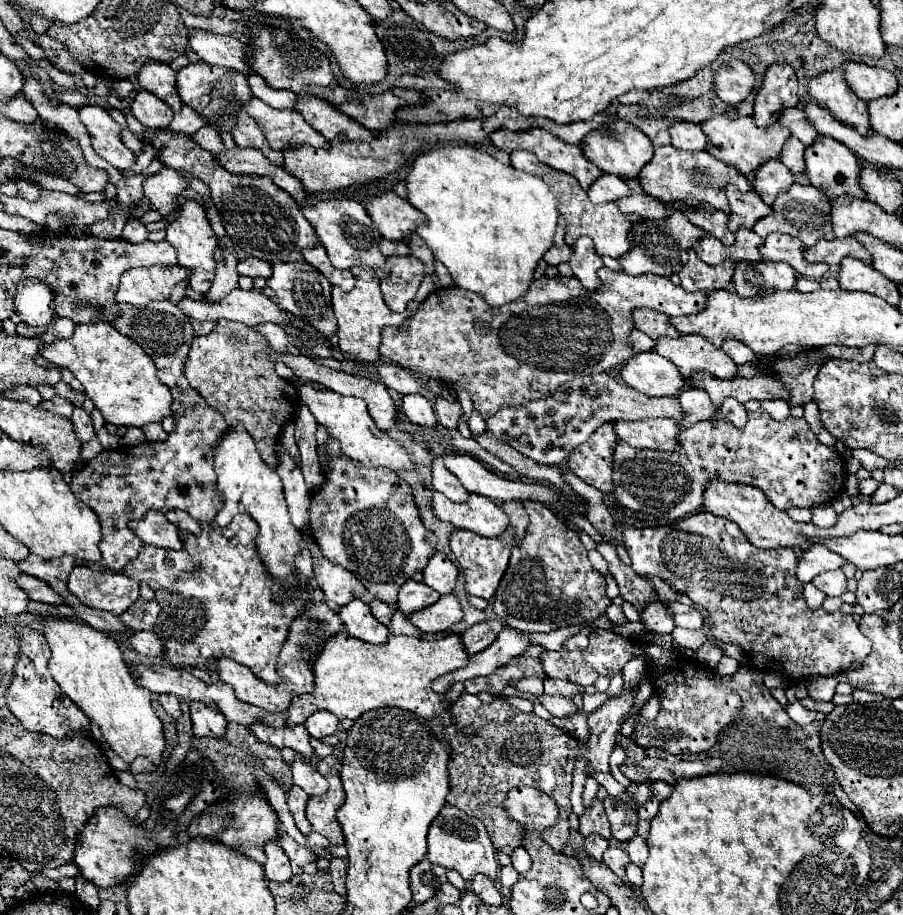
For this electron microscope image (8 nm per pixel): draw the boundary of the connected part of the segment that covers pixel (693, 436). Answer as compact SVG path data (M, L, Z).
M765 410L749 412L747 424L743 428L735 428L731 422L727 422L721 416L703 420L691 426L691 430L681 432L679 448L675 452L639 450L625 442L619 442L619 446L615 448L615 462L613 462L615 498L629 510L645 512L665 520L681 520L703 508L703 490L707 488L707 482L711 482L713 478L721 478L723 482L733 482L733 484L757 486L779 510L789 510L793 506L813 508L817 504L831 502L843 492L845 464L843 464L843 456L835 448L823 446L817 440L805 418L789 416L783 422L775 422Z

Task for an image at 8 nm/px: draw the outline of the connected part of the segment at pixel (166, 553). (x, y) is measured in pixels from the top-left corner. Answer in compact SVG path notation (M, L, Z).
M143 546L141 554L129 562L123 574L135 578L137 582L147 582L153 590L171 588L179 572L195 568L187 550L167 550L155 546Z

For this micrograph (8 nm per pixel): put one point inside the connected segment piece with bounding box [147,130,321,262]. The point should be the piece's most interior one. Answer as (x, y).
(264, 221)

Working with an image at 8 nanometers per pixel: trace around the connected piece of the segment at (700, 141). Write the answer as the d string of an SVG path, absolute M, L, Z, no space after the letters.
M675 122L669 128L673 138L673 146L679 150L705 150L705 134L699 124L691 122Z

